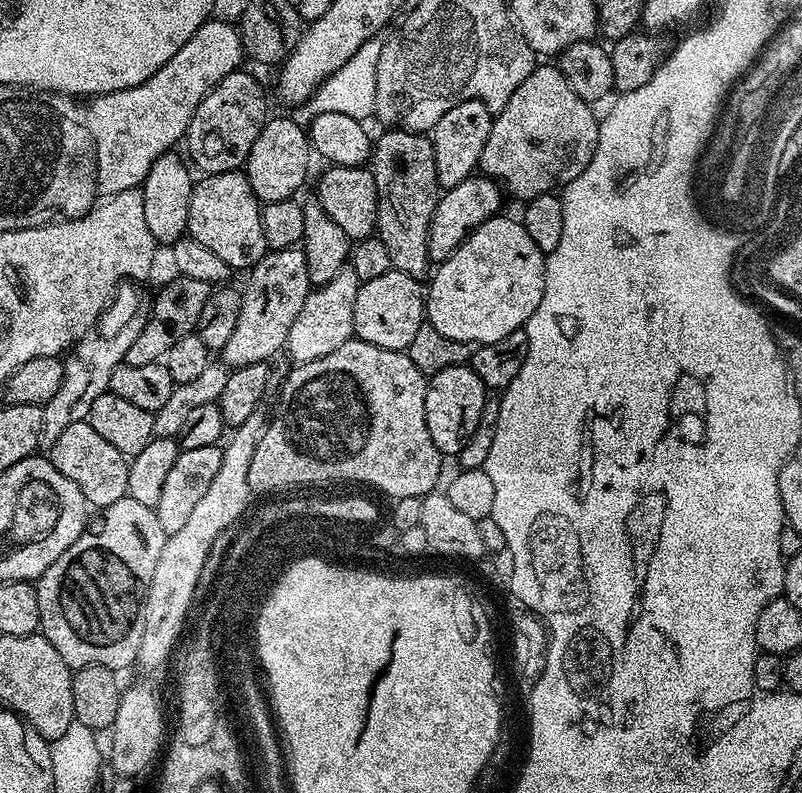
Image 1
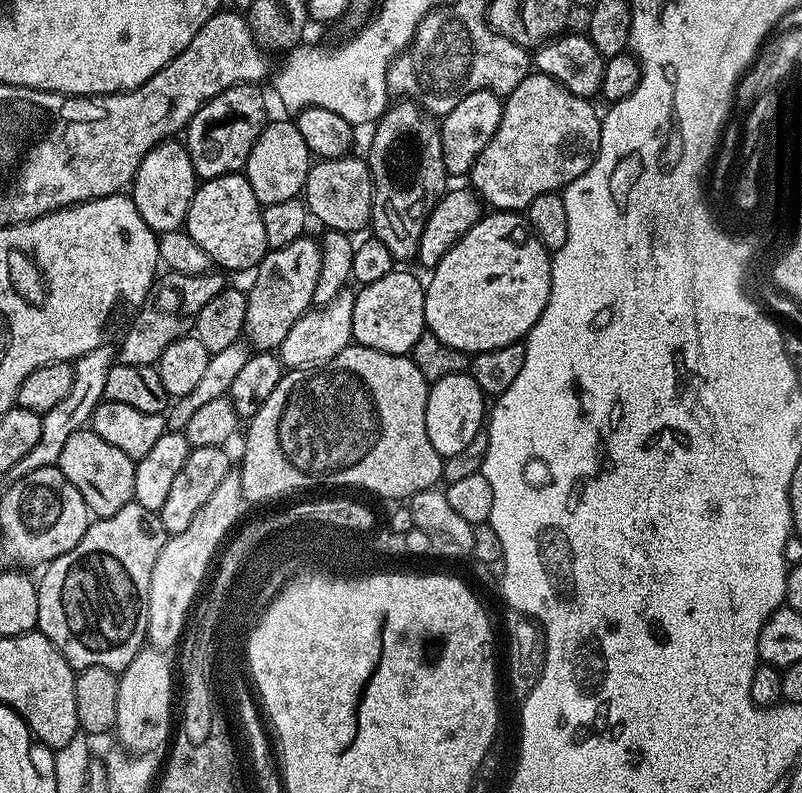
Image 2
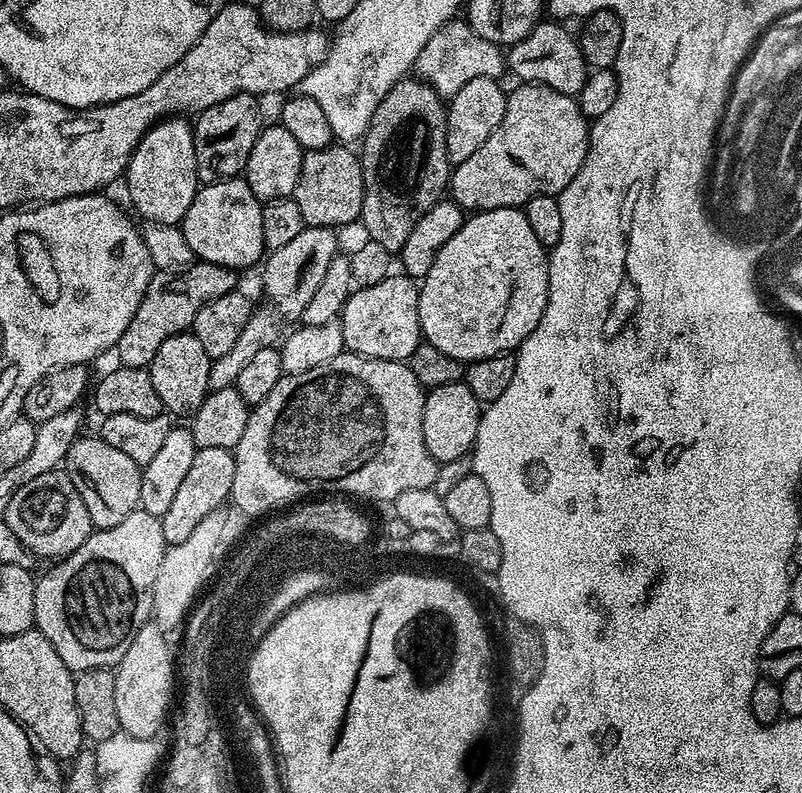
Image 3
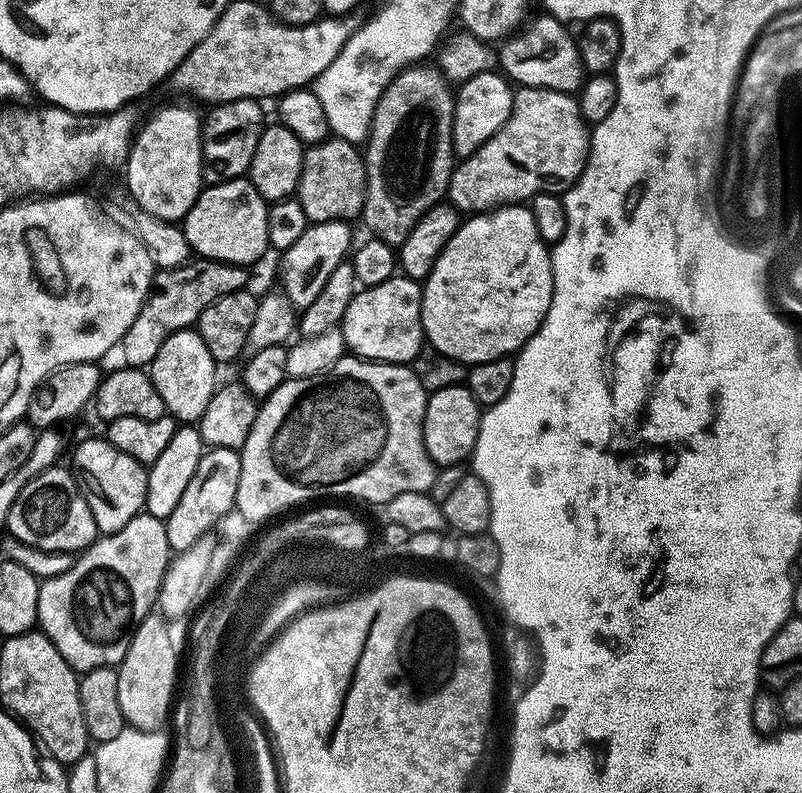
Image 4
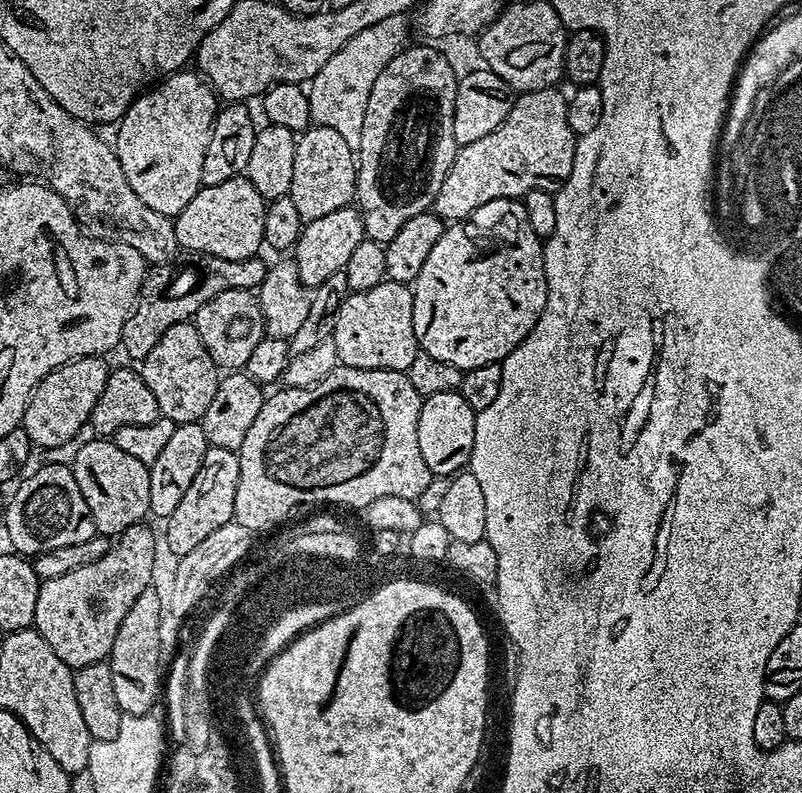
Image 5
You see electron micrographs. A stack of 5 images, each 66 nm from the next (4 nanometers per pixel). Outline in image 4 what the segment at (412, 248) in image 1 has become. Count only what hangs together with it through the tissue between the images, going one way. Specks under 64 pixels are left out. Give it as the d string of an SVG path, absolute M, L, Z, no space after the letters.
M427 63L404 67L378 98L373 112L372 126L368 129L366 147L363 149L366 170L366 202L362 221L375 239L391 246L398 246L410 234L410 230L426 214L447 197L448 183L454 167L452 150L452 123L454 122L454 88L439 67L427 68Z

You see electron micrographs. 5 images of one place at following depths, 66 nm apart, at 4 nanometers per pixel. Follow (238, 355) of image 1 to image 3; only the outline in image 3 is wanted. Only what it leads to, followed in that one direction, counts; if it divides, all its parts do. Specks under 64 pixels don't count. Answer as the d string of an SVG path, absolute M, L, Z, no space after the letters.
M306 226L302 234L297 234L287 246L282 246L282 250L271 252L263 261L264 292L285 317L288 315L299 318L302 310L306 310L306 305L310 303L310 298L314 298L322 278L326 278L326 270L330 267L330 262L334 262L334 258L338 255L336 236L337 233L331 228Z

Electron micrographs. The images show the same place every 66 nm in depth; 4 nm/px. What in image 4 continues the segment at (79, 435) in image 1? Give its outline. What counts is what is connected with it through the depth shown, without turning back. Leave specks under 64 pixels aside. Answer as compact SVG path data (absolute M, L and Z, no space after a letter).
M107 438L84 440L72 452L71 471L80 493L86 498L86 506L94 514L97 533L107 534L122 530L130 518L145 511L148 468L139 464L130 454L122 454Z

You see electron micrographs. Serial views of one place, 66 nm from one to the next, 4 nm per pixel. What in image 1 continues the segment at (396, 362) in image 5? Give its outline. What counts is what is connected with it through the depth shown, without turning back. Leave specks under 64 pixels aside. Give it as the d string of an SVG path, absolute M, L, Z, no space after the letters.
M395 270L361 283L354 298L352 331L355 339L395 352L407 350L410 342L414 342L414 334L418 334L426 322L426 292L420 283L417 277Z

